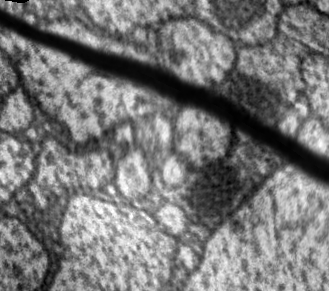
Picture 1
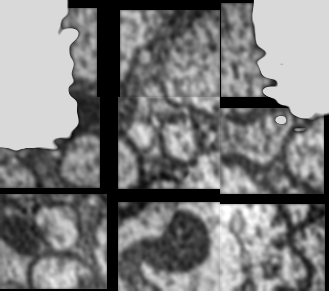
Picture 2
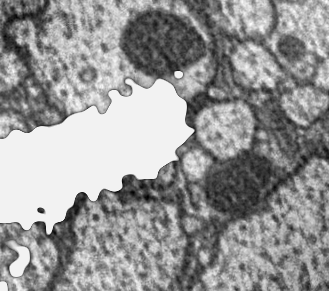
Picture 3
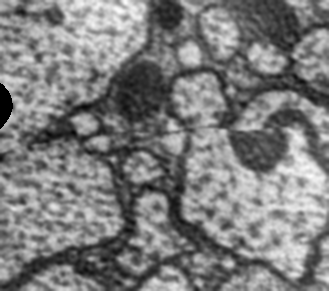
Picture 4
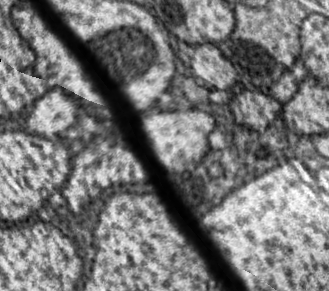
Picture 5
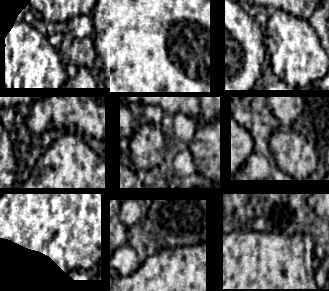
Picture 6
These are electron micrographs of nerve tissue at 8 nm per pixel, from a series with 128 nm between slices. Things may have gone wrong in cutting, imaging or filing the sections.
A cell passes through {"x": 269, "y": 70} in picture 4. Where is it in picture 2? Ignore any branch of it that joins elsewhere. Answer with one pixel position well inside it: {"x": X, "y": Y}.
{"x": 59, "y": 225}

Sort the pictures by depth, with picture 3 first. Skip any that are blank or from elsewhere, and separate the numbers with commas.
3, 2, 5, 1, 6, 4

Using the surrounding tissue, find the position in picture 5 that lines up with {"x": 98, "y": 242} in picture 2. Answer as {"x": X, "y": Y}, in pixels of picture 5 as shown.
{"x": 171, "y": 66}

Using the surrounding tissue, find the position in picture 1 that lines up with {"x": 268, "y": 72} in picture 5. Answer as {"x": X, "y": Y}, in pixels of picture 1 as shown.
{"x": 273, "y": 114}

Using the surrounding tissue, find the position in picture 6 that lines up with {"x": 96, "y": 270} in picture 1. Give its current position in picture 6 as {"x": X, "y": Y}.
{"x": 43, "y": 211}

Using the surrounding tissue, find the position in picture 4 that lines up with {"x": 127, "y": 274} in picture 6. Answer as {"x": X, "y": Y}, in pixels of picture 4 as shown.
{"x": 67, "y": 117}

